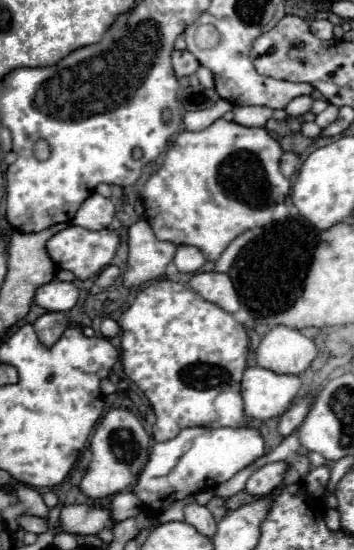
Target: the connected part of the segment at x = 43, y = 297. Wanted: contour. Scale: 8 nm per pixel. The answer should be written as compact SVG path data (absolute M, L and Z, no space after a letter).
M50 281L36 291L36 305L46 311L70 311L78 301L78 289L74 283Z

